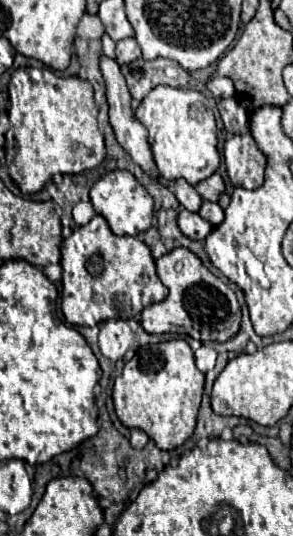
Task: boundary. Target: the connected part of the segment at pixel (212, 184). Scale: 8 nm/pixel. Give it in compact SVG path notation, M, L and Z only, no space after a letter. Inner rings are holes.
M213 173L209 179L203 179L201 183L197 183L195 189L197 189L197 193L199 193L205 201L213 201L213 203L215 203L215 201L223 195L225 183L223 183L223 179L221 179L219 173Z

